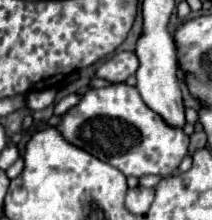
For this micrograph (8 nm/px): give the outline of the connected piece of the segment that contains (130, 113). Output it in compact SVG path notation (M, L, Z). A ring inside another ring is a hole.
M110 84L98 90L88 90L74 108L60 116L56 128L66 142L118 168L124 176L168 176L186 156L188 136L180 128L168 126L142 102L138 90L128 84Z

